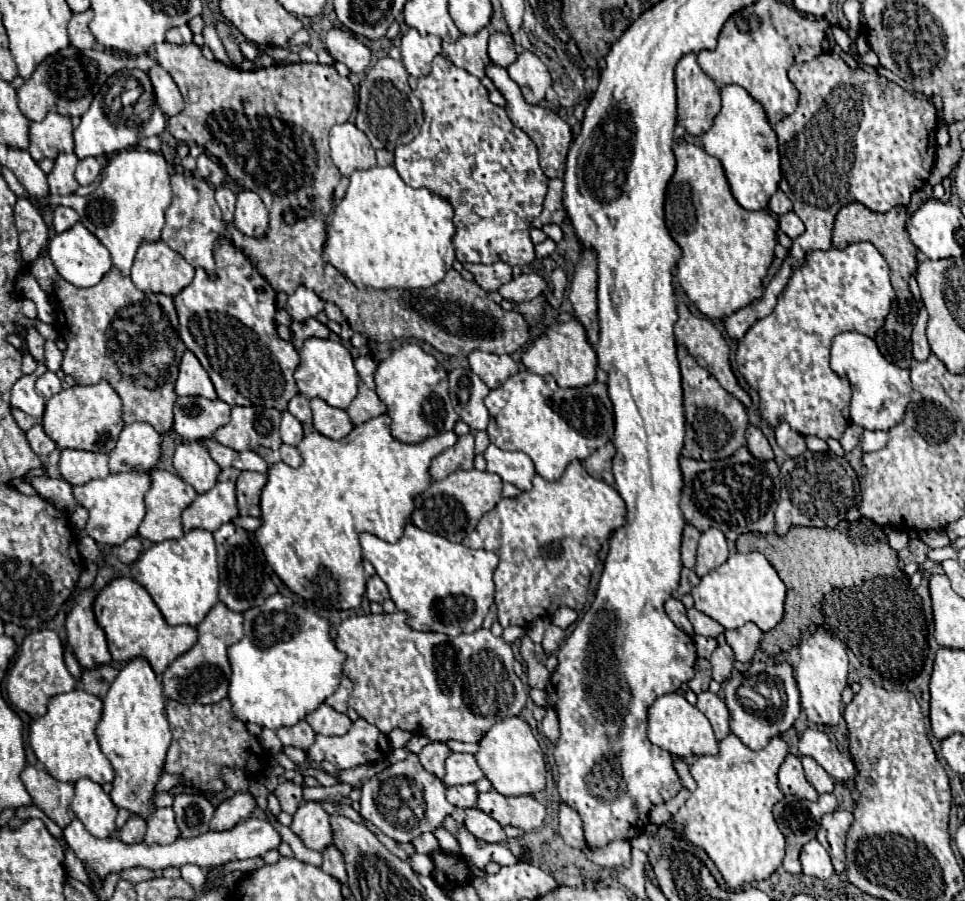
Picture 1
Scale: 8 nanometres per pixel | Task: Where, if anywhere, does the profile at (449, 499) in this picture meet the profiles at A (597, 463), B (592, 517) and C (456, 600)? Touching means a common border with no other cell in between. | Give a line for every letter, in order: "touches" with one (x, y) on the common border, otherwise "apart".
A: apart
B: touches (479, 520)
C: touches (435, 533)

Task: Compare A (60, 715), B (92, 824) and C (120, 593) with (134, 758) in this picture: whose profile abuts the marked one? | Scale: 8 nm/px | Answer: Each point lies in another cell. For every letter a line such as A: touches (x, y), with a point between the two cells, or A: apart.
A: touches (99, 743)
B: touches (113, 801)
C: touches (147, 662)

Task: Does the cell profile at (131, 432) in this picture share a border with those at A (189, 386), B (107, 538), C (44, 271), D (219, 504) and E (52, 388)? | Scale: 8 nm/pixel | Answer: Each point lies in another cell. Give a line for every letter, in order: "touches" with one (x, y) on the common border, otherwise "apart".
A: apart
B: touches (130, 470)
C: touches (145, 422)
D: apart
E: apart

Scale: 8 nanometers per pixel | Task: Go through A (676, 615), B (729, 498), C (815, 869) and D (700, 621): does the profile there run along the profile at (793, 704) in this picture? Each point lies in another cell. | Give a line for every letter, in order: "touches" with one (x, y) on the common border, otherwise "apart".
A: apart
B: apart
C: apart
D: apart

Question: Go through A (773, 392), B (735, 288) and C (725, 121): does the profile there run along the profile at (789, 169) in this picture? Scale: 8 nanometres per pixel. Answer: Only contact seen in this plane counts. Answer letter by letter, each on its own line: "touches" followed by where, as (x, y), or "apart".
A: touches (783, 289)
B: touches (746, 304)
C: touches (779, 155)

